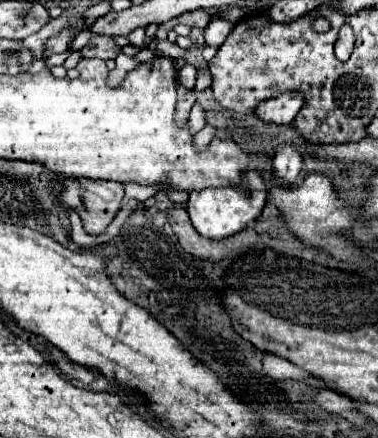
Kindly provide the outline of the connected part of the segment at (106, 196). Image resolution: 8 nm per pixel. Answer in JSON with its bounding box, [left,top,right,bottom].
[60,177,124,235]

